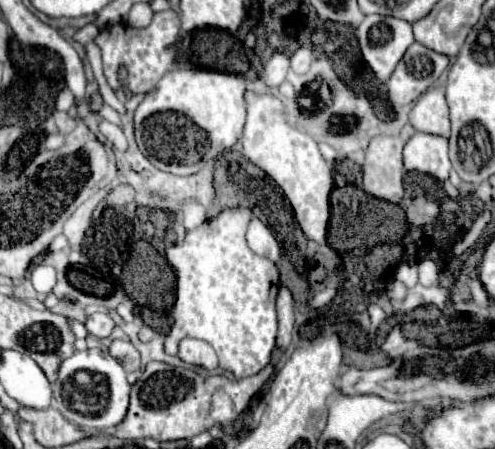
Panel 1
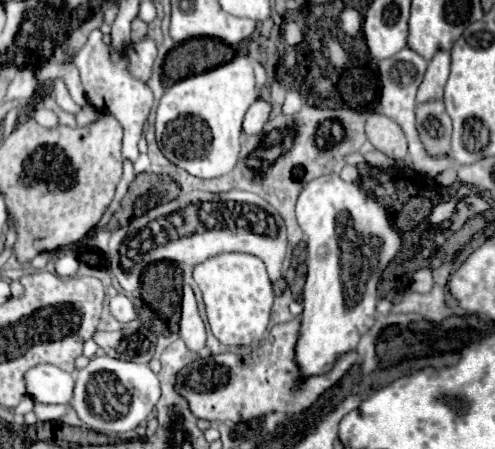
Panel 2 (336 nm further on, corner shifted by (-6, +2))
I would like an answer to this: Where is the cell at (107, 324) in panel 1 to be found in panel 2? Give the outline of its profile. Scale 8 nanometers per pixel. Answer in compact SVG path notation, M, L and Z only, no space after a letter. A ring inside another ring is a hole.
M116 294L114 298L110 298L110 312L118 322L136 320L136 308L126 294Z

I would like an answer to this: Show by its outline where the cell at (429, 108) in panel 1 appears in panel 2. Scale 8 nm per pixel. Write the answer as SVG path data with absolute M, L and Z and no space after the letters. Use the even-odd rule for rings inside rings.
M436 52L436 56L432 56L432 60L428 62L424 80L418 88L418 102L426 102L432 98L442 98L442 90L444 84L448 80L448 72L450 72L450 54L448 52Z

